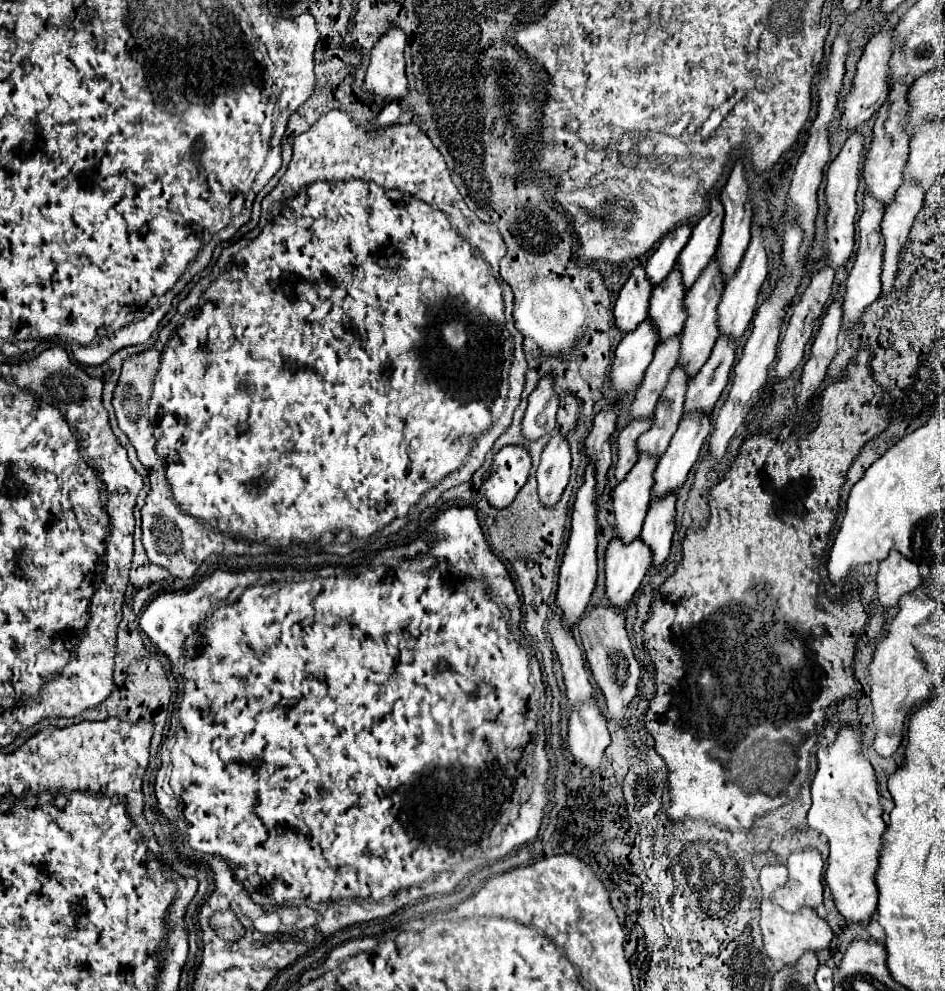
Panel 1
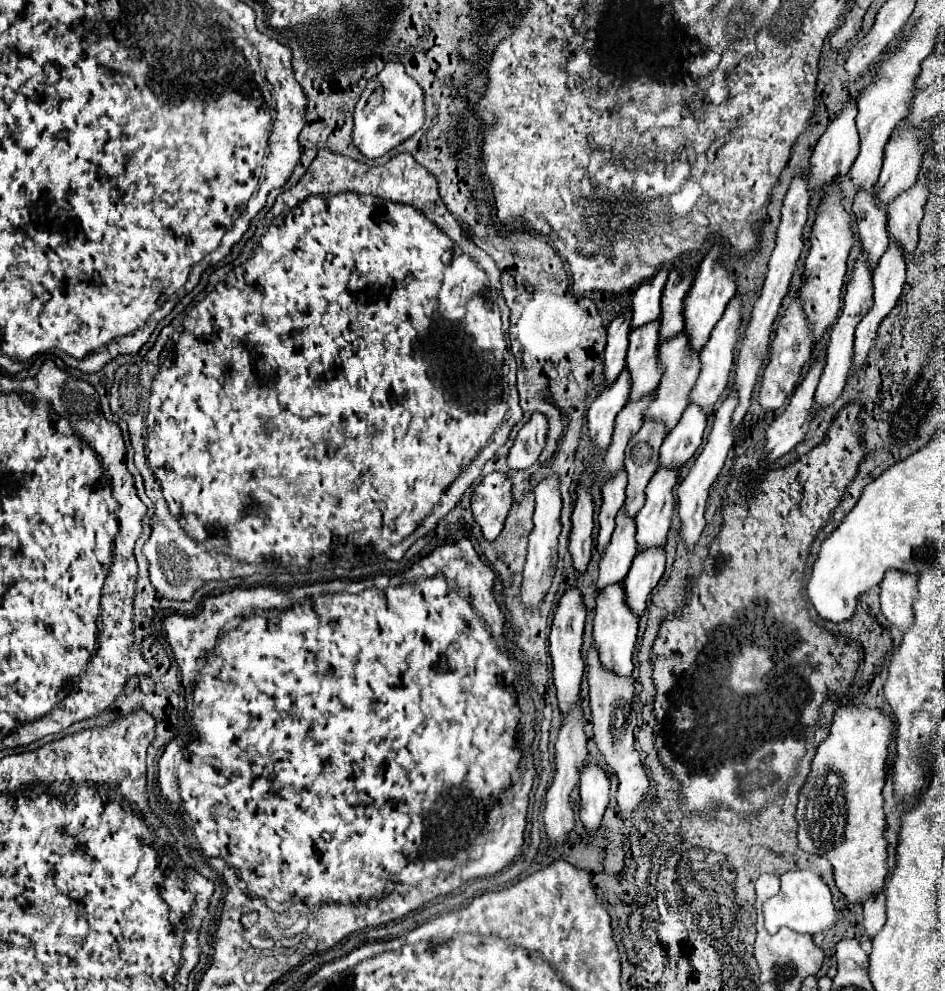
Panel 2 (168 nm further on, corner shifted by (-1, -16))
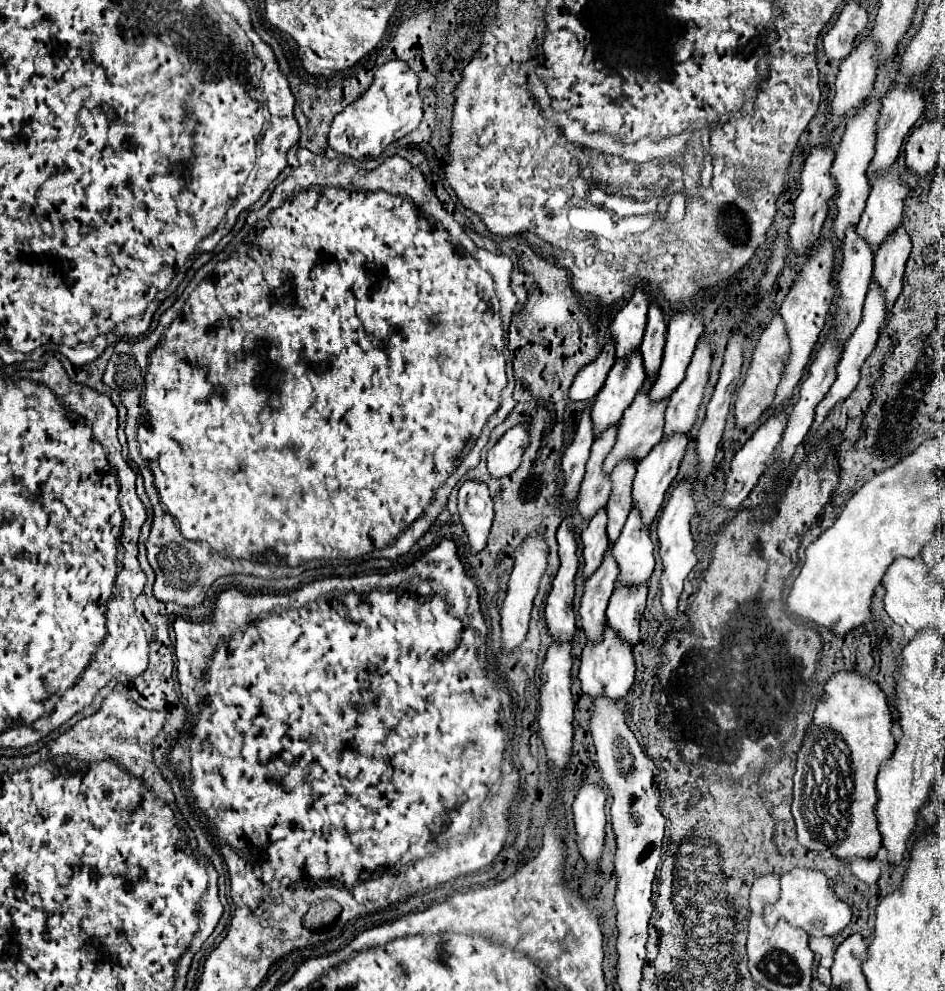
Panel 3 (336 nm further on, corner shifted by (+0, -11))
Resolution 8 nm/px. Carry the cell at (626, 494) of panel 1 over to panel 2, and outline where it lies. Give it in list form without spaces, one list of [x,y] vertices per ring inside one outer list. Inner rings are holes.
[[[620,510],[616,516],[616,530],[612,534],[612,540],[600,560],[596,592],[602,592],[606,586],[624,580],[634,556],[638,554],[634,536],[636,536],[634,518],[628,518],[624,510]]]

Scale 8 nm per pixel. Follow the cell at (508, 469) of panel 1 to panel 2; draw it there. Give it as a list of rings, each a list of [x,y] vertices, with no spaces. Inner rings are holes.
[[[492,472],[484,476],[482,482],[474,488],[474,494],[470,498],[470,510],[488,542],[494,542],[494,538],[498,538],[498,534],[502,532],[510,506],[512,482],[504,474]]]

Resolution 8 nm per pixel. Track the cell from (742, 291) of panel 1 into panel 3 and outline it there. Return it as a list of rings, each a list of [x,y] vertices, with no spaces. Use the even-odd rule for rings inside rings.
[[[705,337],[699,341],[695,349],[691,365],[687,367],[685,379],[671,395],[671,401],[665,411],[665,437],[673,433],[687,433],[697,421],[697,411],[709,381],[711,363],[713,363],[713,353]]]

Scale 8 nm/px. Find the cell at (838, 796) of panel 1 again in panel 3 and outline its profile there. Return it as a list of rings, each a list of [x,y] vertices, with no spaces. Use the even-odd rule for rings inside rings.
[[[835,673],[825,683],[825,693],[815,709],[813,725],[807,729],[807,737],[797,755],[795,771],[795,795],[793,795],[793,817],[797,823],[799,843],[823,843],[835,857],[849,861],[851,857],[875,859],[881,847],[881,833],[875,815],[877,789],[875,779],[889,755],[895,751],[895,737],[891,733],[893,717],[883,691],[861,677],[859,673]]]

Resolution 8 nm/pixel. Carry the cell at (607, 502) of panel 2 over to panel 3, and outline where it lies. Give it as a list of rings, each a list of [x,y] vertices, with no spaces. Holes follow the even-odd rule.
[[[601,507],[597,511],[597,515],[589,521],[587,529],[581,533],[581,541],[583,541],[583,573],[585,577],[593,575],[595,569],[601,565],[603,561],[603,553],[607,551],[609,539],[607,539],[607,509]]]

